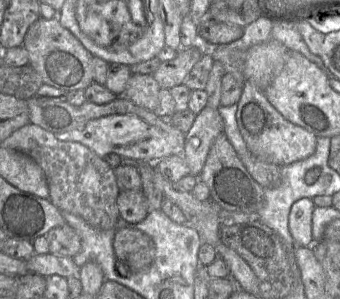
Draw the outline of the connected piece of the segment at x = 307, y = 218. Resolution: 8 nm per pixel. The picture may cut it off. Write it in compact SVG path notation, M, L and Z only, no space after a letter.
M302 198L297 200L290 209L289 230L300 247L311 247L314 244L312 236L312 214L315 205L312 199Z

